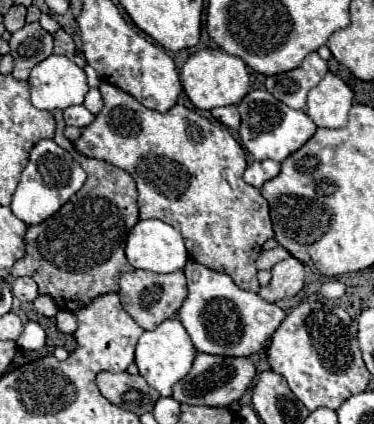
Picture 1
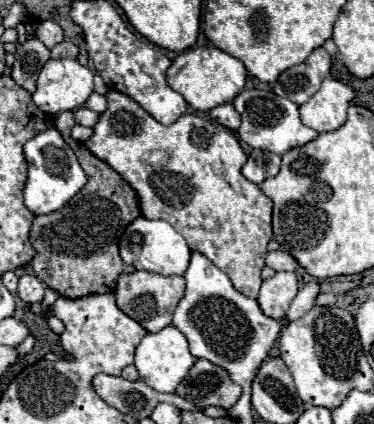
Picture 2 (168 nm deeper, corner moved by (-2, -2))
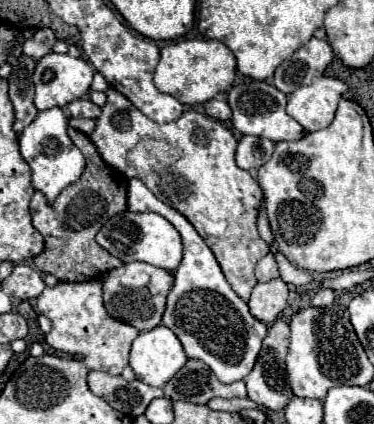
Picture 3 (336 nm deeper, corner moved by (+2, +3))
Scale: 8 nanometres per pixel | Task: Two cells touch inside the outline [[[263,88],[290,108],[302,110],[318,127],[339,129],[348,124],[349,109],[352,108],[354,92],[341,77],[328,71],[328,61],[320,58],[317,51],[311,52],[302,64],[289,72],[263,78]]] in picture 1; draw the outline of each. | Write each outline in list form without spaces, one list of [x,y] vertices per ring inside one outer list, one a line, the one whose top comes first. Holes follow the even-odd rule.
[[[315,51],[308,54],[298,68],[263,78],[262,86],[290,108],[302,110],[306,108],[308,92],[319,84],[327,71],[328,61]]]
[[[327,71],[319,84],[308,92],[304,112],[318,127],[343,128],[348,124],[353,93],[351,87],[341,77]]]

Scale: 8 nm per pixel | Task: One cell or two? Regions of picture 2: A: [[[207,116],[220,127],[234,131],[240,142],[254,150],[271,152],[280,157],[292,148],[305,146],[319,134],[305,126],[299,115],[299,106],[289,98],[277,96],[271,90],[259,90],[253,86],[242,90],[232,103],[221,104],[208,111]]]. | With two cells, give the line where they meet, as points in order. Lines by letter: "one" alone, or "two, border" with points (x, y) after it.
A: two, border (232, 102), (234, 109), (240, 116), (240, 126), (234, 131)

